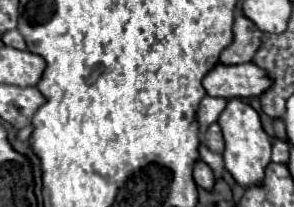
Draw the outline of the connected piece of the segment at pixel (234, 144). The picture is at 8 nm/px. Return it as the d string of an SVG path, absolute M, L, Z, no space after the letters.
M233 98L227 102L227 108L221 112L217 124L221 126L225 138L223 160L227 172L243 188L249 188L251 184L263 184L263 172L271 162L271 140L259 122L259 114L247 102Z

